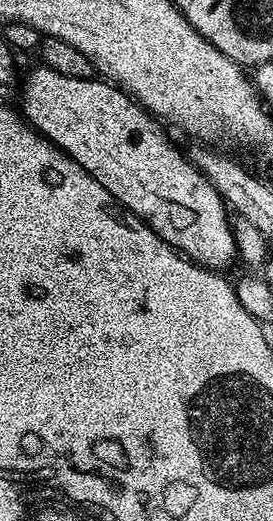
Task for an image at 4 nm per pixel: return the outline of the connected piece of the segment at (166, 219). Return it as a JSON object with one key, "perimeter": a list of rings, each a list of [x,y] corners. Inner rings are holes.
{"perimeter":[[[38,64],[38,67],[27,76],[22,82],[22,106],[21,113],[24,115],[25,121],[29,122],[38,133],[42,134],[53,146],[63,150],[72,160],[76,160],[76,164],[80,164],[80,168],[84,168],[84,172],[88,172],[96,181],[104,188],[108,188],[110,195],[114,197],[114,201],[122,207],[136,215],[144,225],[150,226],[152,232],[156,232],[164,239],[169,246],[174,247],[179,254],[190,259],[191,262],[197,262],[199,266],[205,266],[208,270],[215,272],[225,271],[225,266],[230,266],[236,262],[238,258],[238,249],[234,243],[234,228],[231,219],[226,219],[228,215],[228,207],[226,201],[222,199],[220,192],[216,190],[210,181],[201,174],[185,153],[182,154],[174,147],[169,136],[161,130],[159,119],[155,118],[149,110],[142,109],[125,90],[111,84],[109,81],[103,80],[101,77],[77,78],[76,76],[60,76],[60,72],[56,72],[52,68],[48,68],[45,64]]]}

